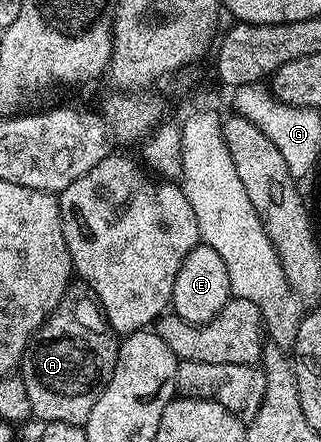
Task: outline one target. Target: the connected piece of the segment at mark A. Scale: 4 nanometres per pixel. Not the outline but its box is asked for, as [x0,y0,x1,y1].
[21,283,119,426]

